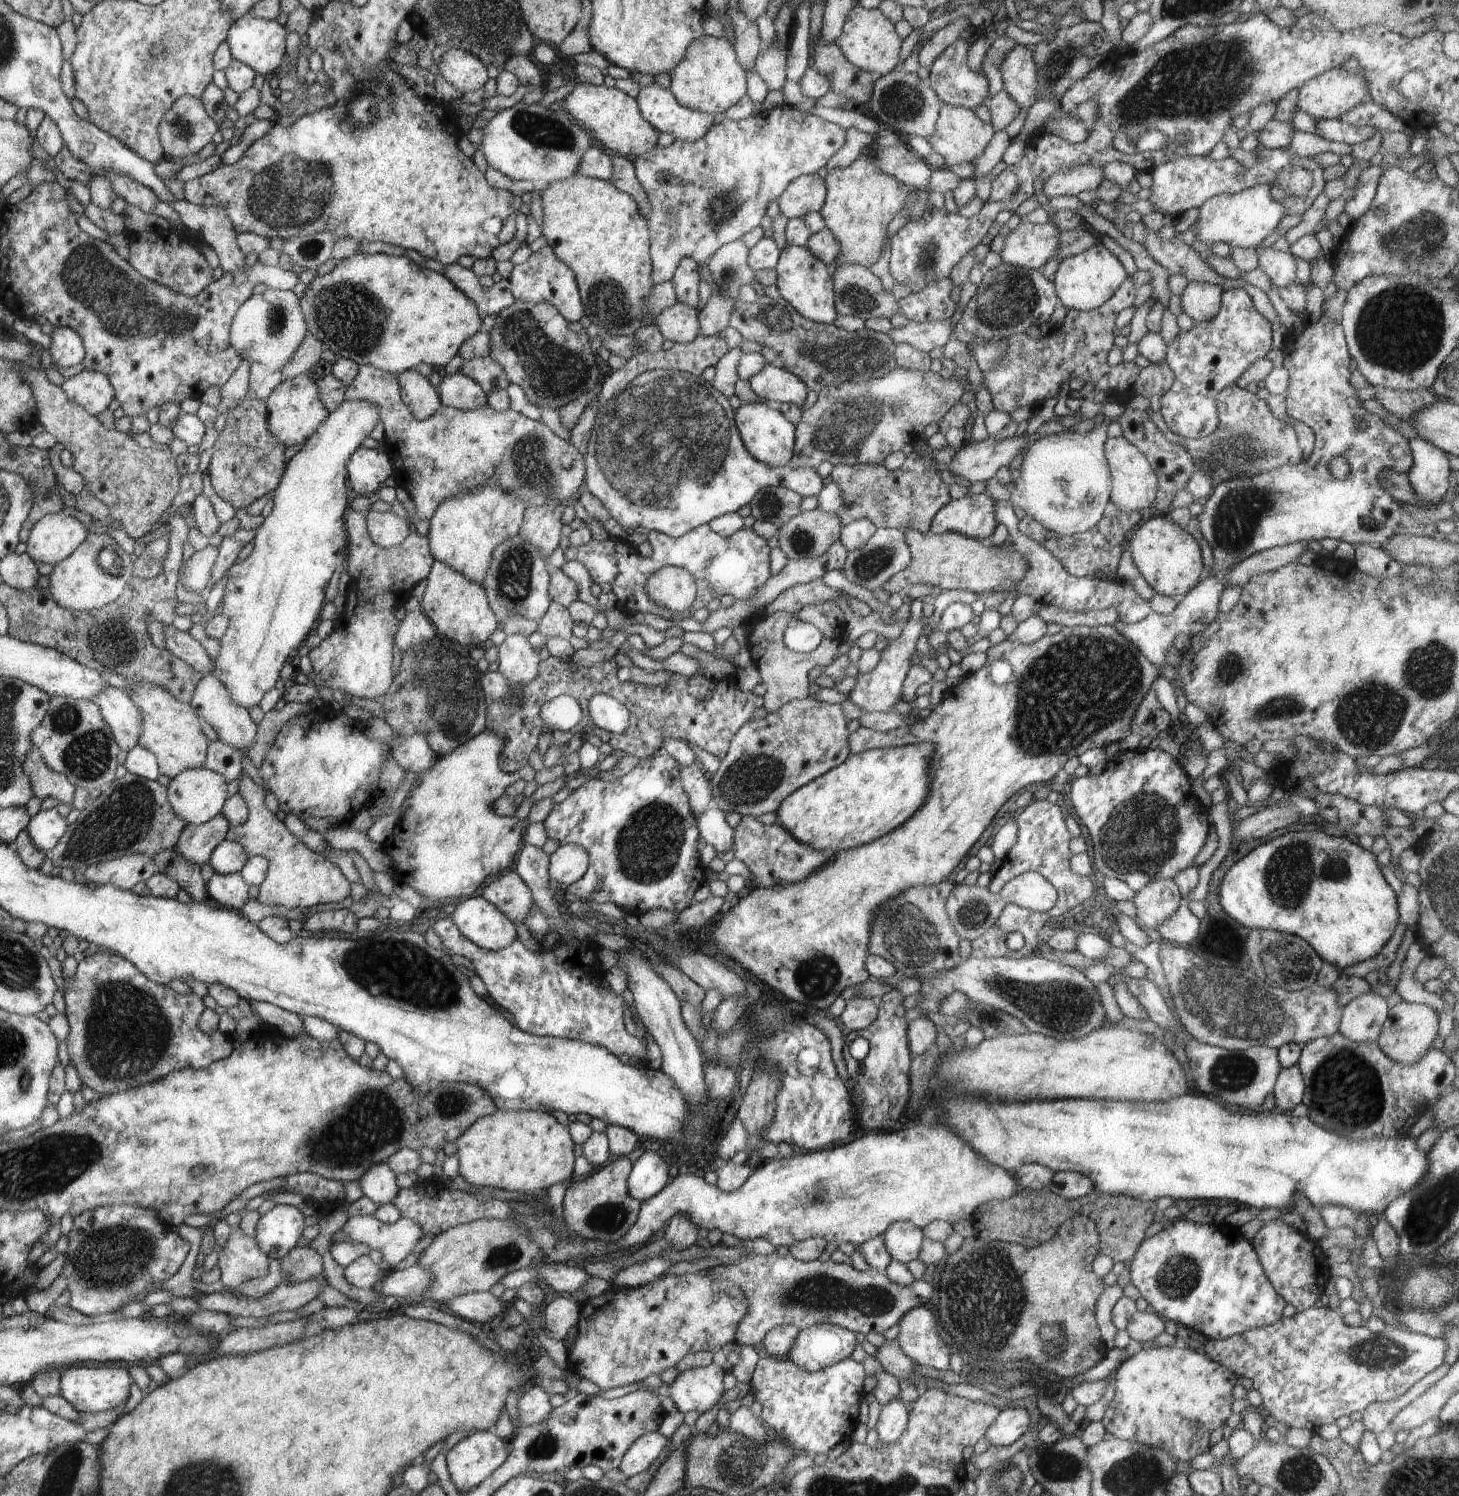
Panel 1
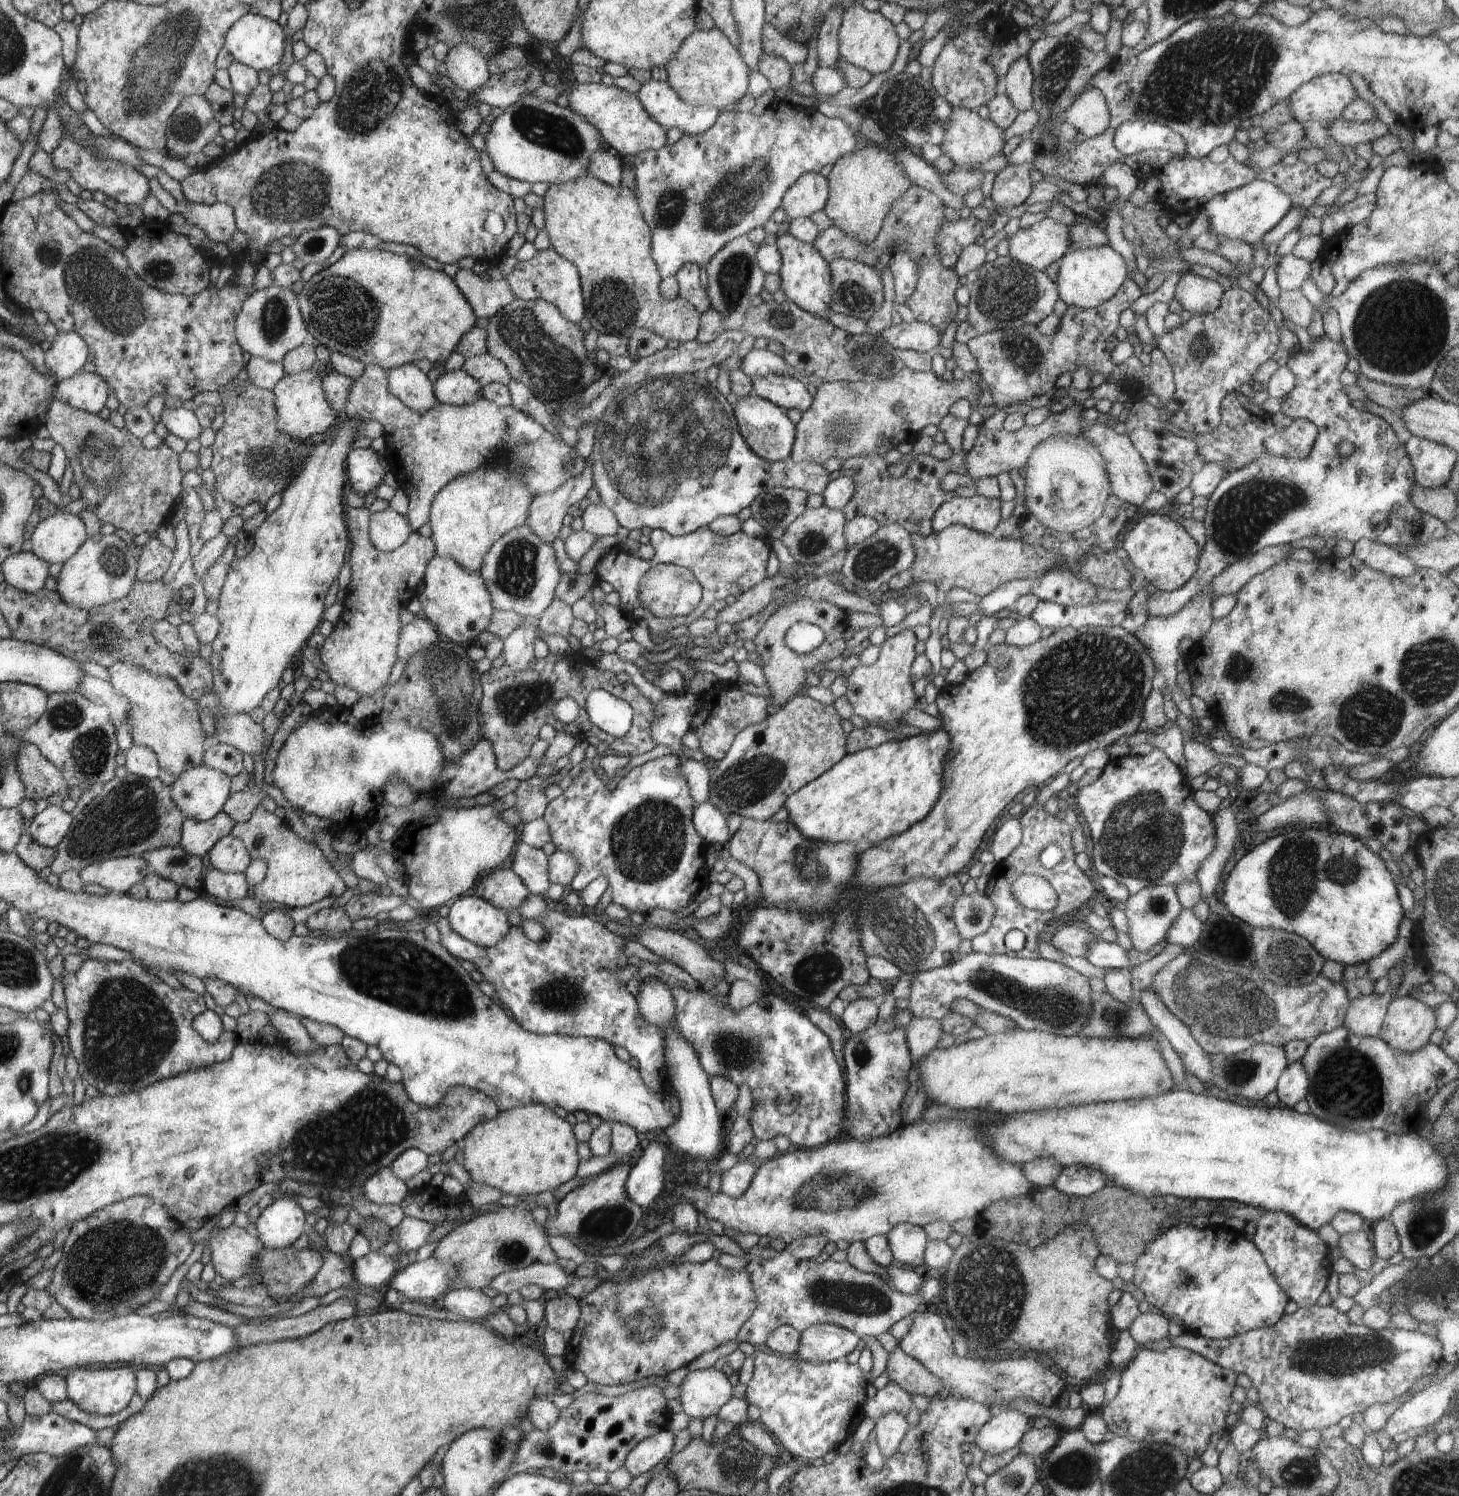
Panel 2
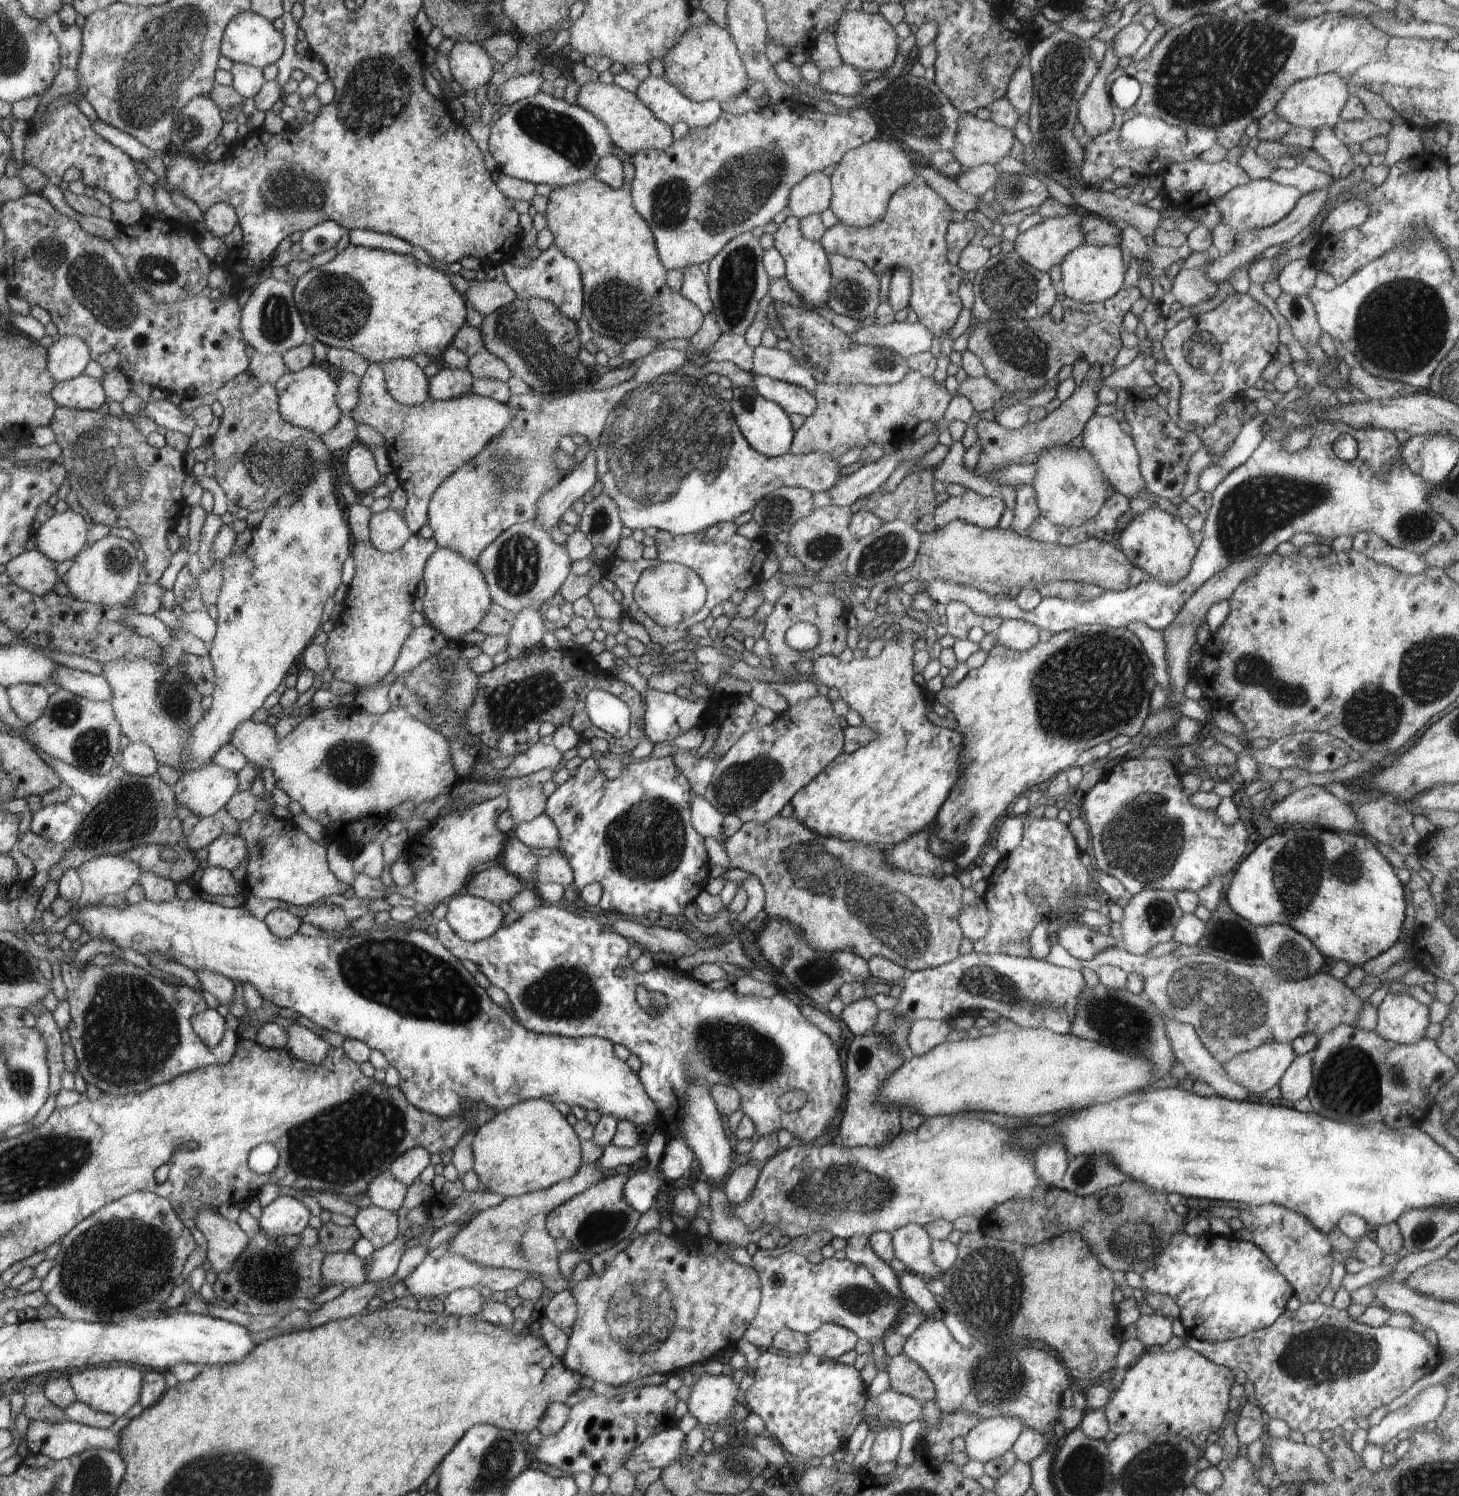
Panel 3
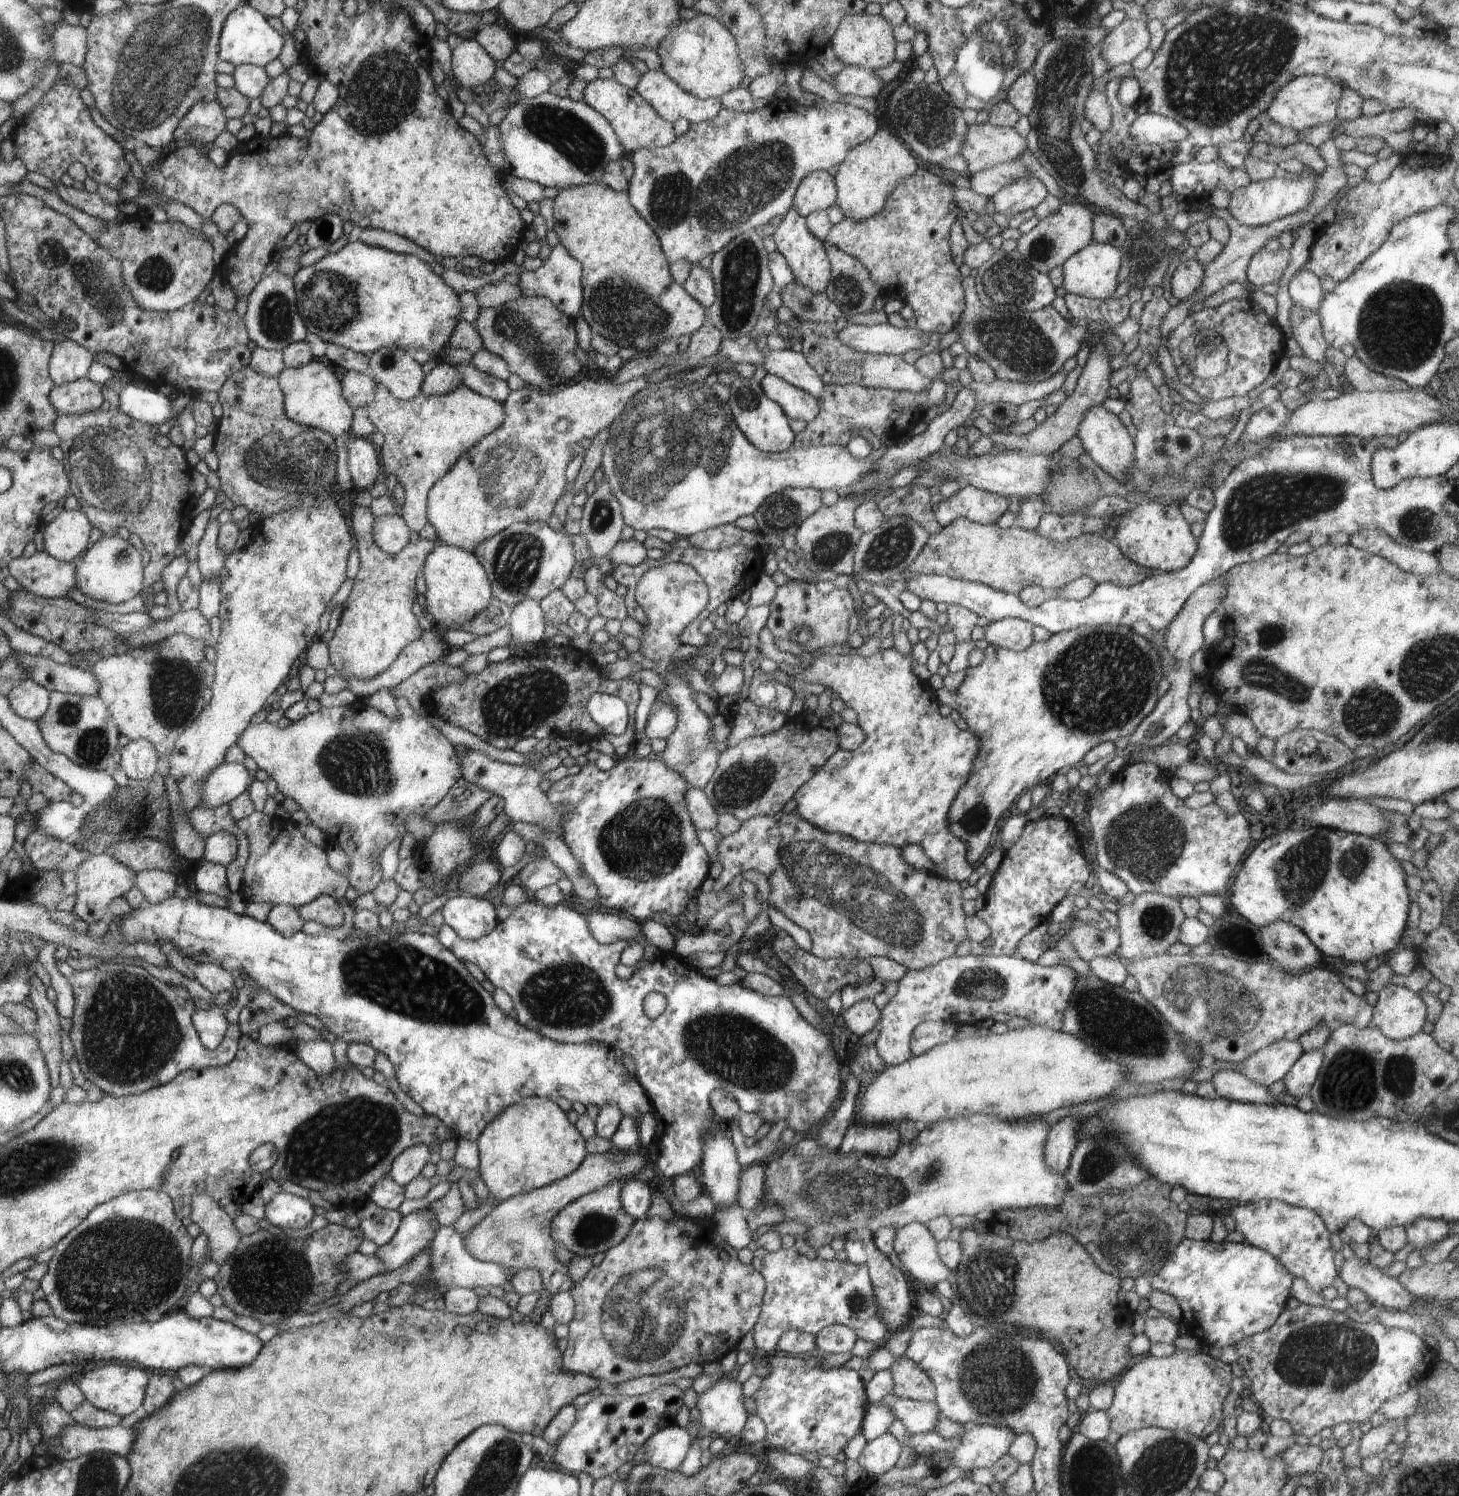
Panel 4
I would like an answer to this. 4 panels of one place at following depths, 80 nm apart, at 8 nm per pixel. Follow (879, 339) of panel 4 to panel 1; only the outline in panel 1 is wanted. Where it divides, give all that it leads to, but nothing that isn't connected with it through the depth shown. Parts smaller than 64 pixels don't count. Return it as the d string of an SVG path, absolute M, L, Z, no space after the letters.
M950 319L931 320L925 323L910 321L905 328L893 328L888 335L896 345L906 343L916 350L928 353L934 348L943 348L951 338L955 338L954 329L955 324Z

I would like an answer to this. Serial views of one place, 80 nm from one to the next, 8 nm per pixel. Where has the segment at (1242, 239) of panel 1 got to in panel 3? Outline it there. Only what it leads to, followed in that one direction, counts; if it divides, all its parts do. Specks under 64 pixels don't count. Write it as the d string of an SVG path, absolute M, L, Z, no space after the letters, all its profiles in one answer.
M1251 179L1245 185L1234 187L1212 203L1220 211L1221 222L1234 231L1246 229L1263 229L1282 220L1302 196L1296 187L1281 185L1270 179Z

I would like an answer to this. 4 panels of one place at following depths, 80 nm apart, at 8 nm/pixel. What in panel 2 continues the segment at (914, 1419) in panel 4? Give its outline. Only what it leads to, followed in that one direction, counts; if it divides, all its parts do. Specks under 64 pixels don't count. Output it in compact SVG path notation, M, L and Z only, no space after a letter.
M889 1380L884 1388L872 1391L872 1397L864 1401L863 1407L865 1416L877 1421L892 1411L906 1417L913 1405L910 1393L897 1382Z

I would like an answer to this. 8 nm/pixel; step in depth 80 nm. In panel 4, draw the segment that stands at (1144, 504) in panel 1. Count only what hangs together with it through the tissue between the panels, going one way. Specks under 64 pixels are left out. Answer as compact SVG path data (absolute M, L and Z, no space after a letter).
M1094 405L1079 424L1077 435L1080 437L1083 449L1090 454L1092 460L1110 476L1122 483L1130 474L1135 462L1135 442L1130 437L1126 425L1118 419L1118 415L1106 410L1103 405Z

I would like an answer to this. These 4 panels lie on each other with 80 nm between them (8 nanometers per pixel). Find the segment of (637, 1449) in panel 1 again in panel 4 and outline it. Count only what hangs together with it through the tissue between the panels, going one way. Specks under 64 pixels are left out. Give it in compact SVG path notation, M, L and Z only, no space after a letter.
M678 1425L667 1426L649 1438L645 1446L638 1450L632 1461L628 1461L622 1470L614 1474L615 1480L629 1479L630 1474L639 1464L660 1467L669 1471L677 1470L687 1455L688 1449L694 1439L686 1429Z

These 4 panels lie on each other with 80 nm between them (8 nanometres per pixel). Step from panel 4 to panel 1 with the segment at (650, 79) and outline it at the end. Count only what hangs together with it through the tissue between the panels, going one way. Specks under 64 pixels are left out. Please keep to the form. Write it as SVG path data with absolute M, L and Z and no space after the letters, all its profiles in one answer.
M655 82L640 89L637 101L641 114L649 123L660 134L672 134L675 140L700 141L714 124L714 115L682 106L673 91Z

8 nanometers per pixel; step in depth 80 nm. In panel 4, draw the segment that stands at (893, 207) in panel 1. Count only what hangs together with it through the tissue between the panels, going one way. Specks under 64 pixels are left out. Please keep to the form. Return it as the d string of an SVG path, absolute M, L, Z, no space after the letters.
M879 128L872 138L850 150L833 176L837 186L836 204L845 218L861 221L877 215L898 184L918 170L918 162L912 153L901 138Z

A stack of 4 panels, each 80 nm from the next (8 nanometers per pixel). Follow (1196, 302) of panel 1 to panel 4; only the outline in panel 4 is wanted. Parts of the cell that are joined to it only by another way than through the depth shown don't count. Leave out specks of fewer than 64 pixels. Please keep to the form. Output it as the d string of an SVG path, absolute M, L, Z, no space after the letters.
M1196 259L1180 262L1170 280L1171 297L1183 301L1195 295L1202 286L1205 267Z

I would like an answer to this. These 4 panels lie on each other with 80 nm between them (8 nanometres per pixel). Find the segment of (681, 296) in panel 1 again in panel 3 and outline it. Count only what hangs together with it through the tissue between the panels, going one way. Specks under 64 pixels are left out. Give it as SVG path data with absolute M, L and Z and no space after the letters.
M698 265L683 269L683 283L679 293L695 303L705 314L713 312L713 301L709 298L708 275Z

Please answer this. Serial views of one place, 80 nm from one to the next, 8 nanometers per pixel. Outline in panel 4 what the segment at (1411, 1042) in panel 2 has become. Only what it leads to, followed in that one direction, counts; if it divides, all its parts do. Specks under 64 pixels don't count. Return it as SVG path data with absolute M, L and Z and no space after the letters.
M1388 983L1379 990L1371 1022L1388 1038L1401 1041L1422 1031L1427 1022L1427 1006L1413 990Z

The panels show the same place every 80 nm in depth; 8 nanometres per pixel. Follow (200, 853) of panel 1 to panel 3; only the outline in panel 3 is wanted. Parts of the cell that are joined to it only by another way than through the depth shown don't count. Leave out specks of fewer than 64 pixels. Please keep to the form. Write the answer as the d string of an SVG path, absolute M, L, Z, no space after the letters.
M224 807L206 818L190 812L186 812L183 817L181 819L183 830L181 844L191 851L211 845L219 836L239 835L239 822L234 820Z

